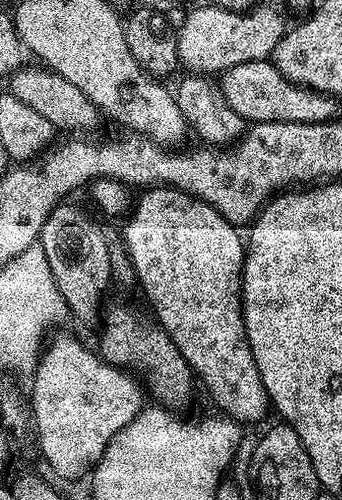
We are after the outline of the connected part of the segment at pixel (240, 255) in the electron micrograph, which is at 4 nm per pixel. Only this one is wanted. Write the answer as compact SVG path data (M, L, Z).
M149 188L135 197L124 224L122 243L132 268L136 271L135 283L140 284L148 299L151 315L161 324L166 334L178 346L182 358L193 370L195 379L204 383L219 411L247 426L270 412L270 401L262 386L254 354L246 338L244 311L240 301L240 279L244 277L245 241L237 225L226 222L214 206L194 198L177 188Z

